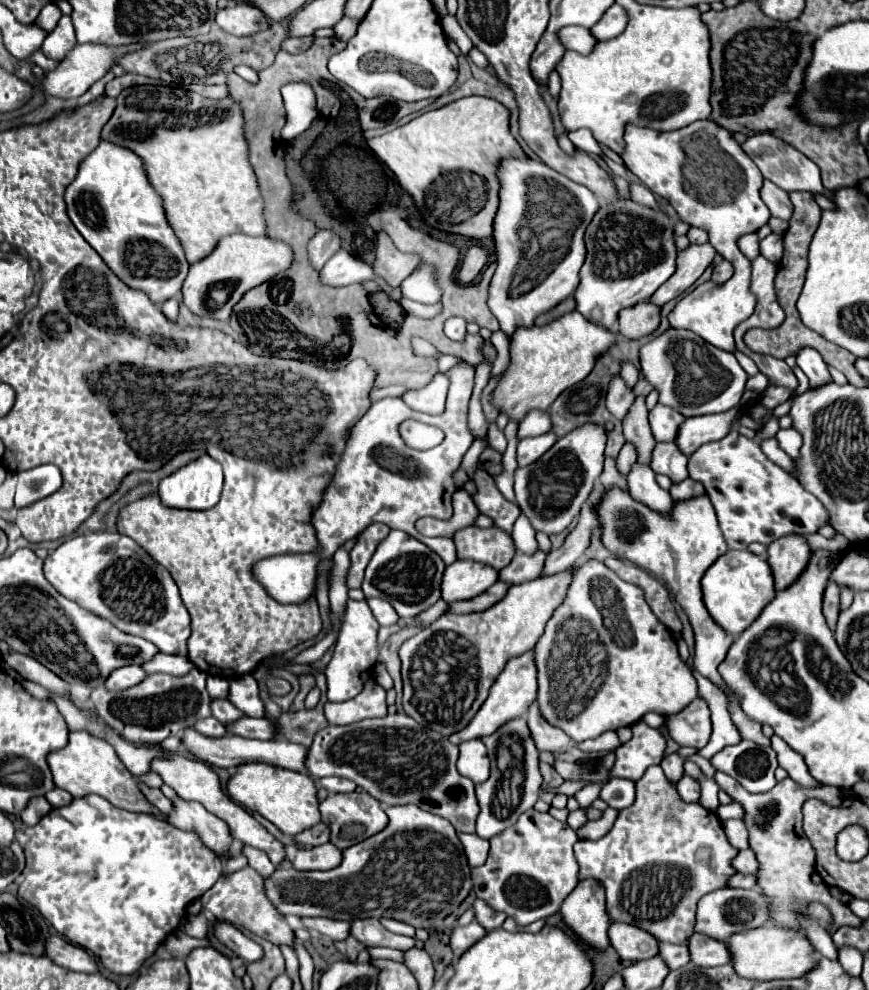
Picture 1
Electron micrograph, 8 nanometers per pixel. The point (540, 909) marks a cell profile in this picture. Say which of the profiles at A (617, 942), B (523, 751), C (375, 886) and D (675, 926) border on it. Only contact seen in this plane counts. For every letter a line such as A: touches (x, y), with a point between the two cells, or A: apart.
A: apart
B: touches (512, 824)
C: touches (470, 878)
D: touches (576, 860)

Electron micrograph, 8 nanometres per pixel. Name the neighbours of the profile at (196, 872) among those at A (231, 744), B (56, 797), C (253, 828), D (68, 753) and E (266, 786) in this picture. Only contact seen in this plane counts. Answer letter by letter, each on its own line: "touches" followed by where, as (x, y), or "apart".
A: apart
B: touches (62, 805)
C: apart
D: touches (112, 803)
E: apart

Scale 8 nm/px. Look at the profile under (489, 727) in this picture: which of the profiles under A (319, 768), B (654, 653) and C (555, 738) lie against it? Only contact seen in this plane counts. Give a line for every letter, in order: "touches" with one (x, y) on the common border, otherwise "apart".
A: touches (451, 741)
B: touches (537, 674)
C: touches (528, 708)

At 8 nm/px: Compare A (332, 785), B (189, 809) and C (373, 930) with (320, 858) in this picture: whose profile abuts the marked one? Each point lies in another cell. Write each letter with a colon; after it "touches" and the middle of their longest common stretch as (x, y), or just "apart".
A: apart
B: apart
C: apart

